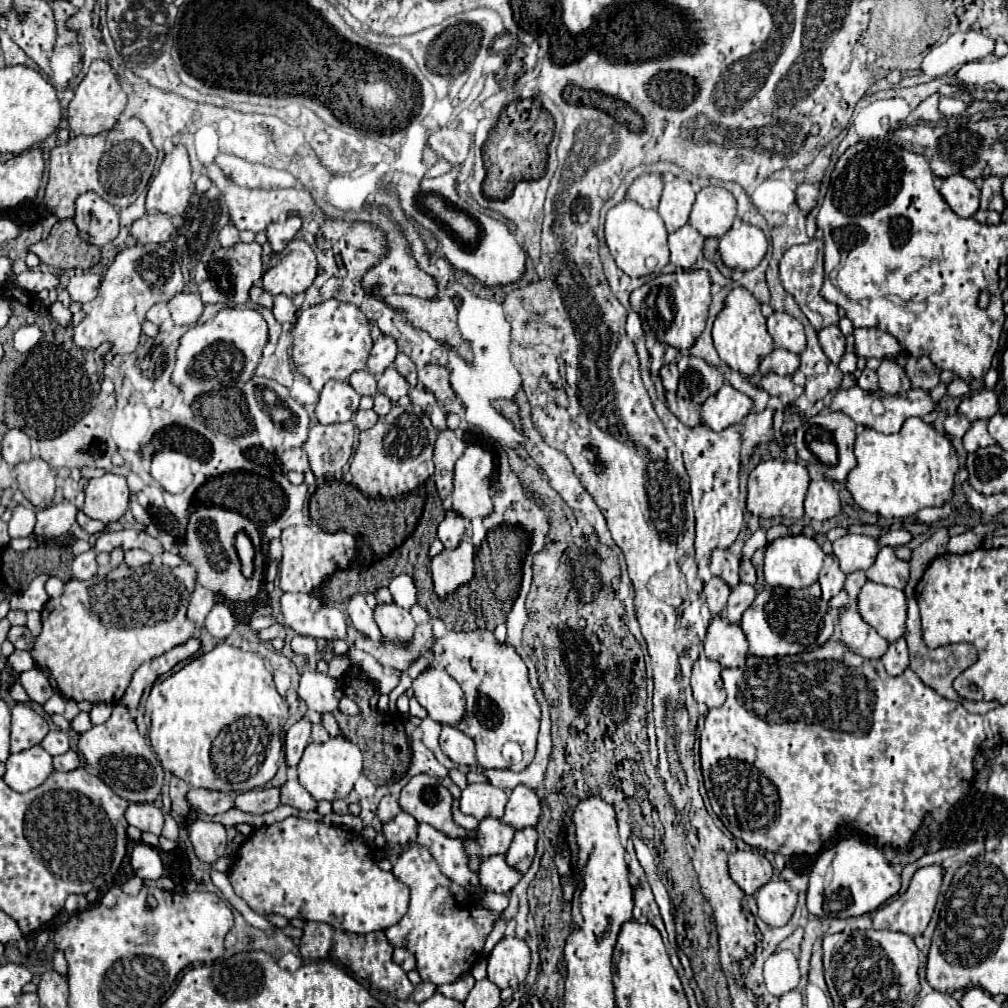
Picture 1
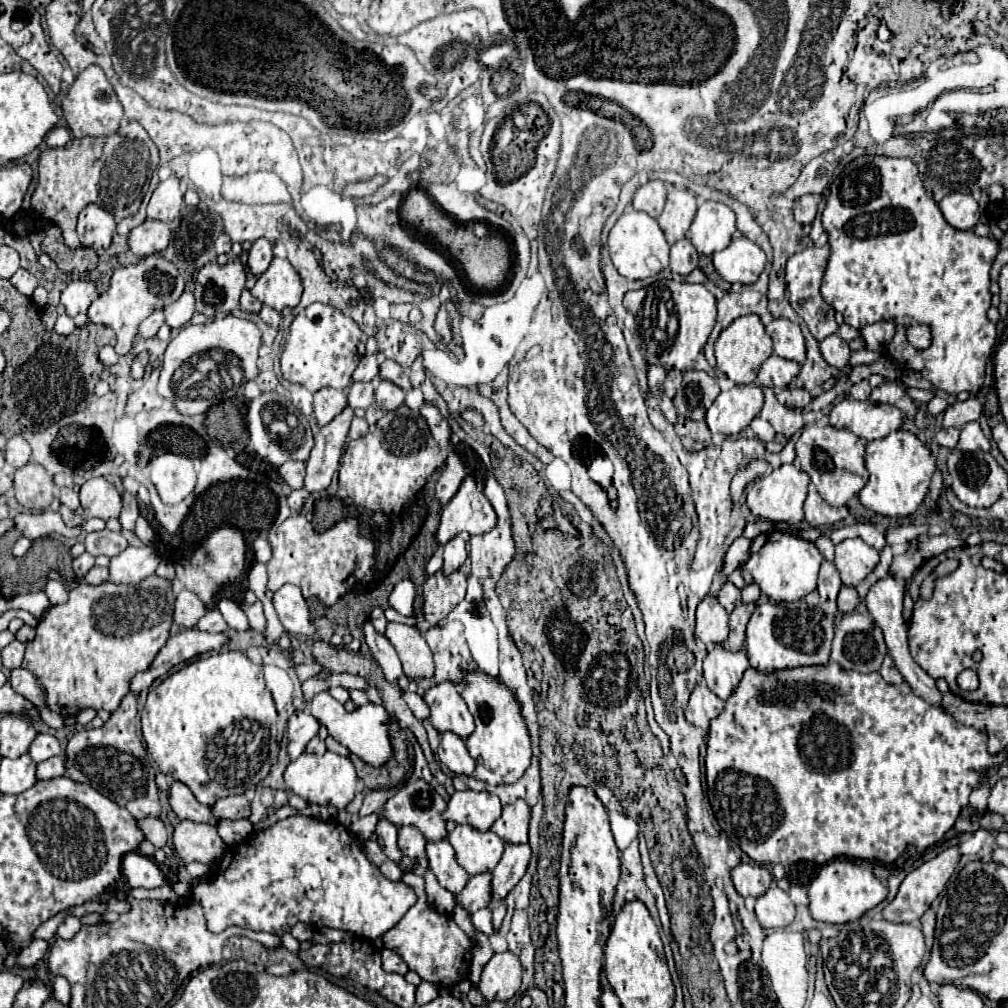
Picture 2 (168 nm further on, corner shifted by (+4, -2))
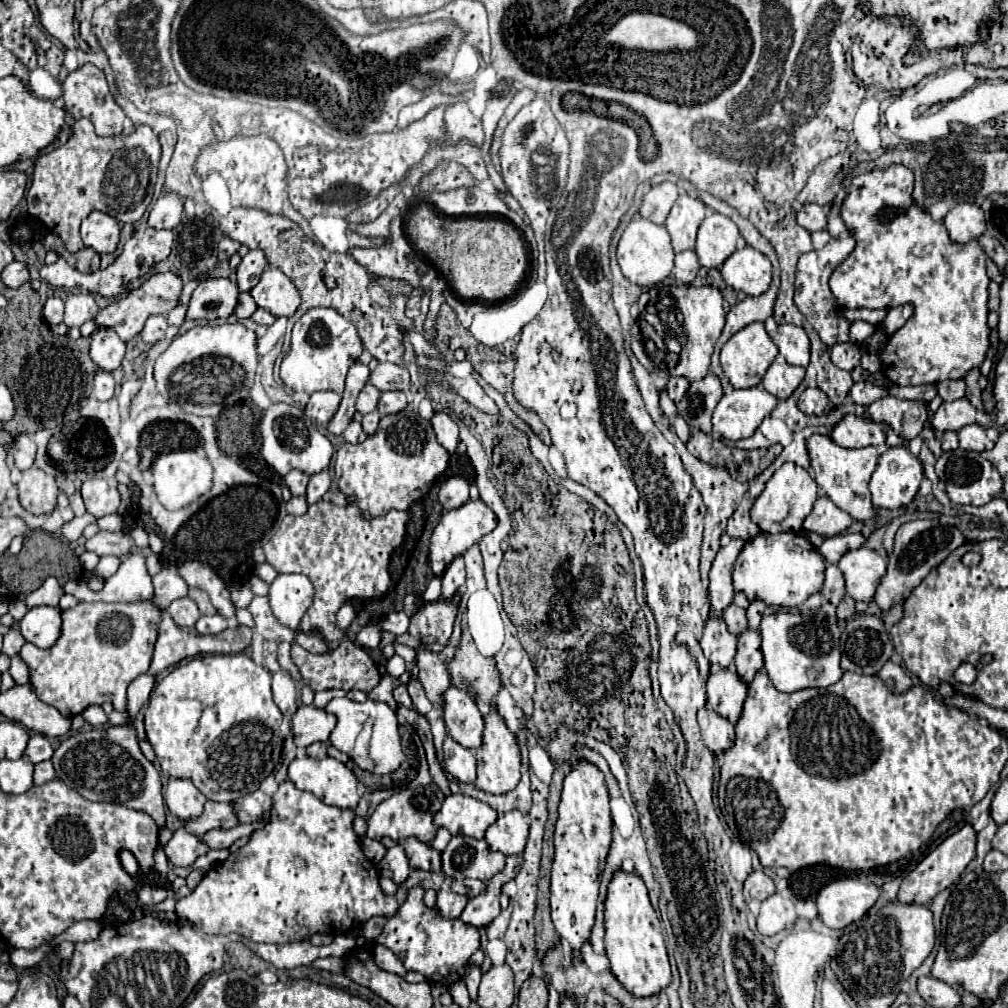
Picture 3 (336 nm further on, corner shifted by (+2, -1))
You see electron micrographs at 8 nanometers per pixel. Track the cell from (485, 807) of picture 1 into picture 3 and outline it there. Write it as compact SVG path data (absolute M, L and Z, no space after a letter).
M451 794L445 798L441 810L435 814L433 822L441 828L447 828L451 836L463 834L481 840L485 830L497 820L497 812L465 794Z

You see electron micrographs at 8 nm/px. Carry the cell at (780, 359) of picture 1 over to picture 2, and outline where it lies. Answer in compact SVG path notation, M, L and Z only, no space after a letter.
M775 353L761 365L759 383L765 387L787 387L799 373L799 365L789 359L781 359Z

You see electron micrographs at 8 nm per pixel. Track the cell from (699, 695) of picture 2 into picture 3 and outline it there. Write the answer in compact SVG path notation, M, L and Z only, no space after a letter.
M705 706L699 710L699 726L701 726L705 744L713 754L723 754L725 750L729 750L733 746L735 726L727 724L727 720L723 720L721 716L715 716L715 712L711 712L711 708Z

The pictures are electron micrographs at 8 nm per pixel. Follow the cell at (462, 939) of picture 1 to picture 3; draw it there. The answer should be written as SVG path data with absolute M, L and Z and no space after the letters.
M415 886L409 890L407 900L401 904L395 916L389 918L377 942L393 950L407 970L423 974L433 984L439 982L441 986L451 986L463 978L471 954L481 946L479 938L481 936L477 928L467 928L461 924L461 920L443 920L443 916L437 912L425 908L423 890Z

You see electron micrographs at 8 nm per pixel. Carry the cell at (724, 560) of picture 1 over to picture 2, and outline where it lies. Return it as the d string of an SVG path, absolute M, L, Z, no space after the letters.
M725 581L725 583L721 585L721 591L719 591L717 599L719 599L719 603L727 609L727 613L731 613L733 607L741 603L741 591L739 591L731 581Z

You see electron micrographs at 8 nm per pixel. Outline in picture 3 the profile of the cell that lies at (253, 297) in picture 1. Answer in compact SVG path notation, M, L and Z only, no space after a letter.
M241 292L241 294L239 294L237 308L235 308L235 316L237 316L237 318L249 318L255 310L257 310L257 304L255 304L255 300L251 298L251 294L249 294L249 292Z

